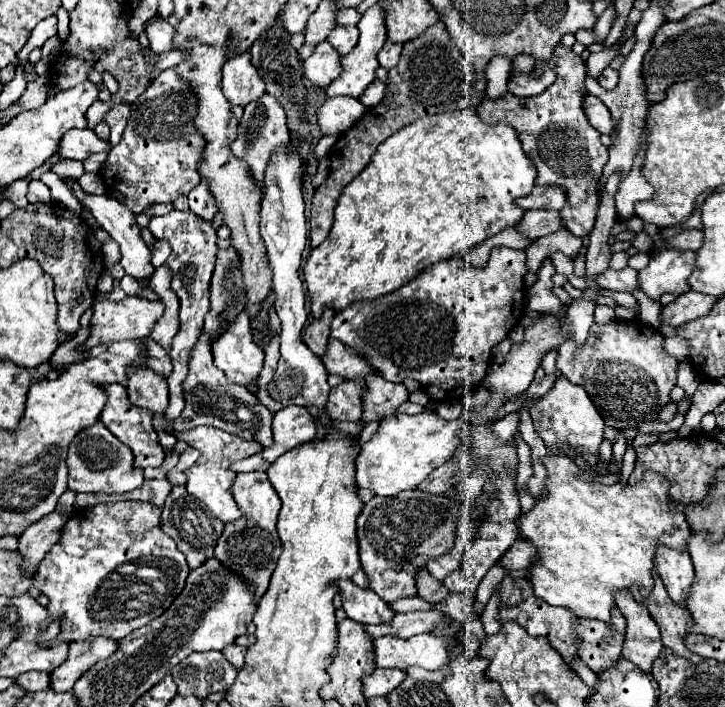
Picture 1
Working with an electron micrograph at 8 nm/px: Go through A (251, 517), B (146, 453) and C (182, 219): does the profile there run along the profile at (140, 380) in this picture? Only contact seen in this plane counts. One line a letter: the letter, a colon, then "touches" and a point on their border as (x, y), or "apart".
A: apart
B: touches (134, 404)
C: touches (168, 394)

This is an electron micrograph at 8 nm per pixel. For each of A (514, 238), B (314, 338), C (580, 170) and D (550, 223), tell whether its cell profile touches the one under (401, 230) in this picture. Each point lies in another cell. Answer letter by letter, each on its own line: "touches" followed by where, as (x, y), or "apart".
A: touches (503, 229)
B: touches (323, 311)
C: touches (517, 136)
D: touches (521, 217)

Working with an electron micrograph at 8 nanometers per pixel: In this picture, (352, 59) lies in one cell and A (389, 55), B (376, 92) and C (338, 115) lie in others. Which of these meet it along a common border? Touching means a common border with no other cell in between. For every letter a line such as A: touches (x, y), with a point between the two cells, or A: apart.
A: touches (379, 53)
B: touches (367, 86)
C: touches (343, 95)

